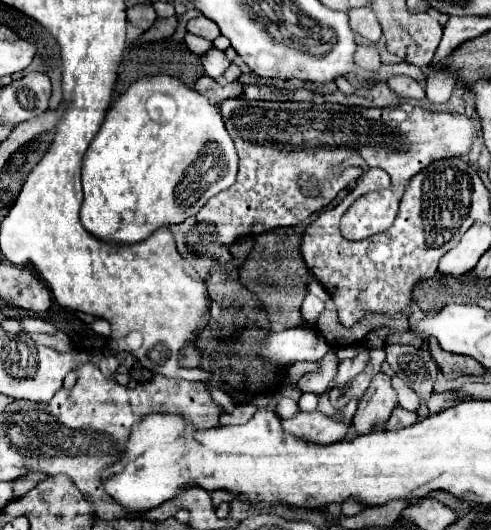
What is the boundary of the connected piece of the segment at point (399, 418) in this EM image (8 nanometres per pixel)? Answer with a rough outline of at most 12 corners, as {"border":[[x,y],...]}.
{"border":[[396,407],[384,429],[402,429],[418,421],[418,415]]}

